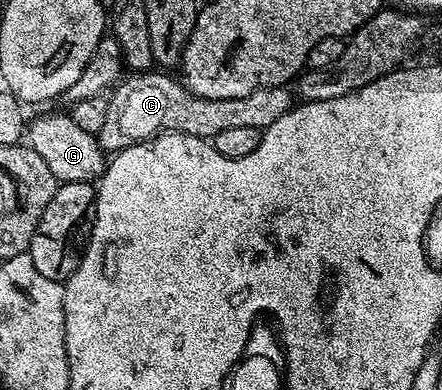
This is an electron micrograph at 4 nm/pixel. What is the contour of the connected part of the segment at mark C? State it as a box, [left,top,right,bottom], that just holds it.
[97,72,293,152]

